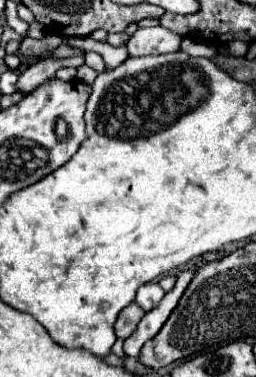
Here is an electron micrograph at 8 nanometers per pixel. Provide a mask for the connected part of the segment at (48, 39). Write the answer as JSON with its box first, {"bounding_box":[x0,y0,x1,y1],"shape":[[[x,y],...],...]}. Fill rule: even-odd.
{"bounding_box":[19,34,63,60],"shape":[[[47,34],[47,36],[41,38],[41,40],[23,38],[23,42],[21,42],[21,46],[19,46],[19,54],[23,54],[25,58],[35,60],[35,58],[41,58],[41,56],[45,56],[47,52],[55,50],[61,42],[63,42],[63,38],[57,36],[57,34],[53,34],[53,36]]]}

